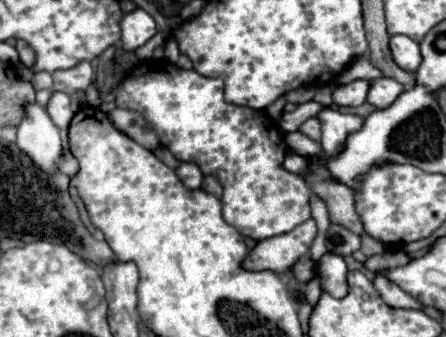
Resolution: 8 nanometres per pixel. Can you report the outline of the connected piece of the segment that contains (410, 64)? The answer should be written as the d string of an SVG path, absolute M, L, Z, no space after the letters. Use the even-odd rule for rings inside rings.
M403 34L401 36L391 36L389 48L391 48L391 56L393 56L395 64L401 70L415 72L415 68L419 66L419 60L421 60L419 44L415 40L411 40L409 36L403 36Z

